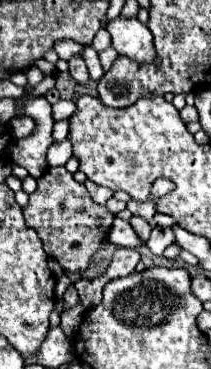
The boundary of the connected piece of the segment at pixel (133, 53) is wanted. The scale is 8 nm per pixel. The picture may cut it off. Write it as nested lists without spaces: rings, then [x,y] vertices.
[[[117,16],[105,28],[111,34],[113,48],[121,56],[127,56],[137,62],[153,62],[157,58],[153,50],[153,36],[149,28],[141,24],[137,18]]]

